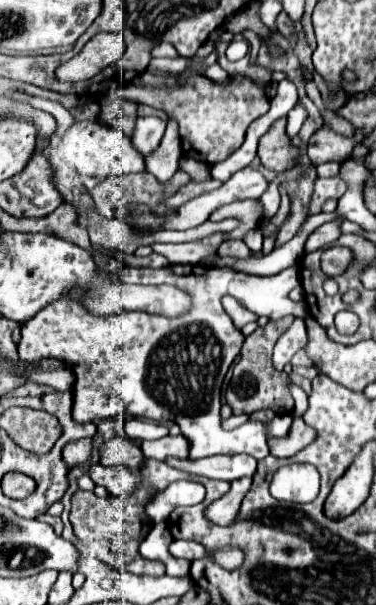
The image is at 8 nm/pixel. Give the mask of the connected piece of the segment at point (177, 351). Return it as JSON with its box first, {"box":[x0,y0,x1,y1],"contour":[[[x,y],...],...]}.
{"box":[17,266,307,460],"contour":[[[127,266],[121,274],[123,282],[129,284],[157,284],[165,282],[171,284],[191,296],[191,308],[187,314],[179,318],[167,318],[147,312],[121,312],[107,318],[91,316],[81,304],[75,304],[71,300],[59,300],[49,304],[41,314],[37,314],[33,320],[25,322],[21,326],[21,342],[17,346],[19,358],[27,364],[39,364],[41,360],[55,358],[61,360],[67,368],[75,374],[73,384],[73,418],[77,422],[91,422],[95,418],[113,418],[119,414],[131,414],[131,416],[143,416],[155,422],[175,422],[181,426],[181,432],[191,442],[191,458],[205,458],[215,454],[253,454],[257,460],[269,456],[267,446],[267,434],[273,432],[275,438],[287,436],[293,418],[277,414],[273,418],[271,426],[265,426],[257,420],[247,420],[243,426],[235,428],[233,432],[225,432],[221,428],[221,418],[217,418],[217,412],[211,412],[209,426],[203,426],[203,398],[221,398],[221,382],[225,378],[223,366],[231,366],[235,356],[241,350],[241,344],[245,340],[243,332],[233,326],[233,320],[221,306],[221,298],[225,294],[231,294],[233,298],[241,300],[245,306],[249,306],[251,312],[259,316],[269,316],[271,320],[283,318],[287,312],[299,318],[307,316],[305,302],[293,302],[289,298],[289,292],[301,284],[299,266],[285,268],[283,272],[275,276],[251,276],[243,272],[235,272],[231,268],[211,268],[211,266],[165,266],[159,270],[153,268],[131,268]]]}

